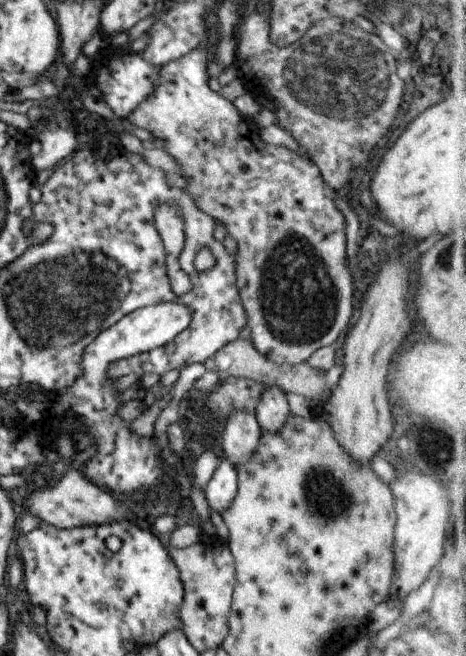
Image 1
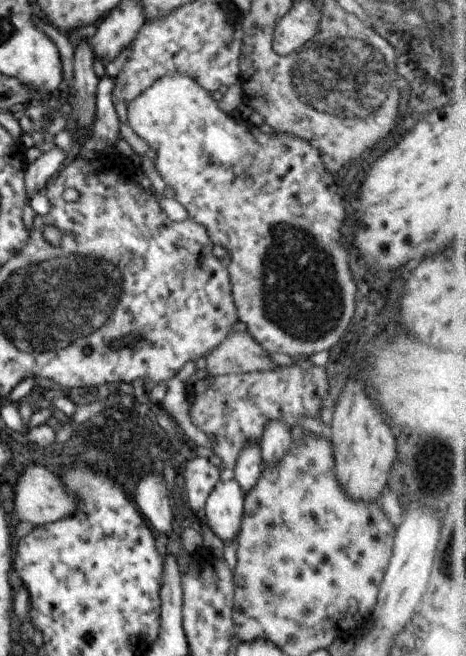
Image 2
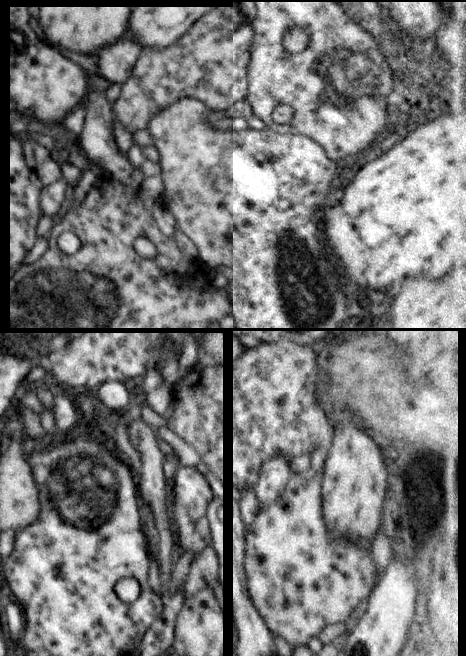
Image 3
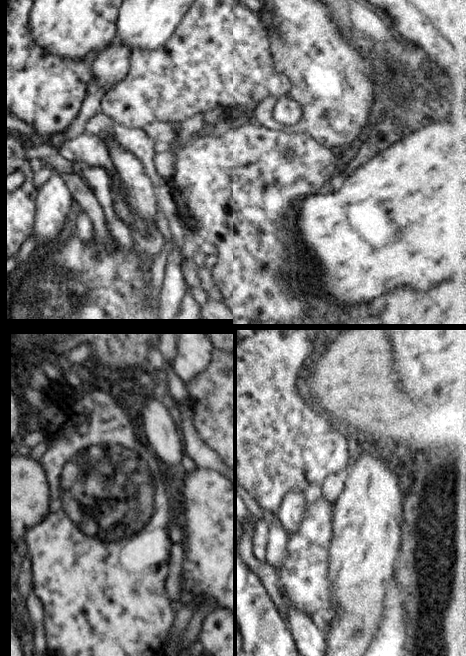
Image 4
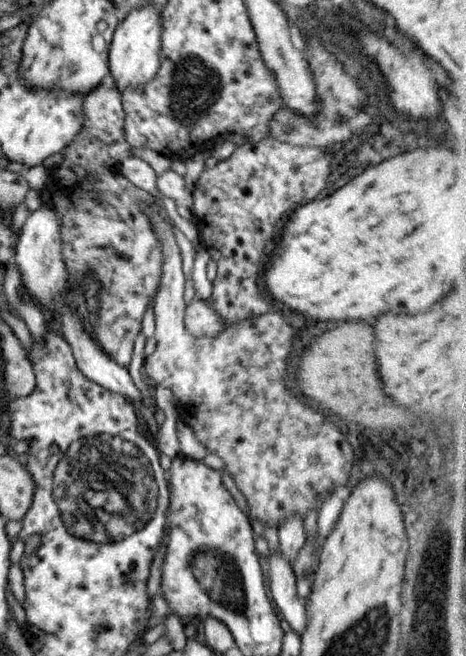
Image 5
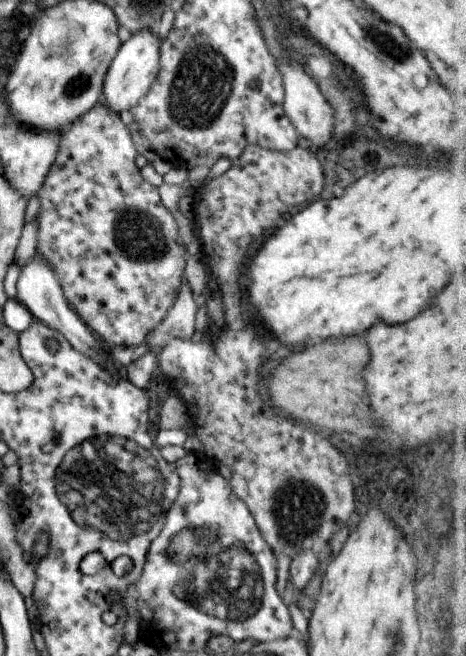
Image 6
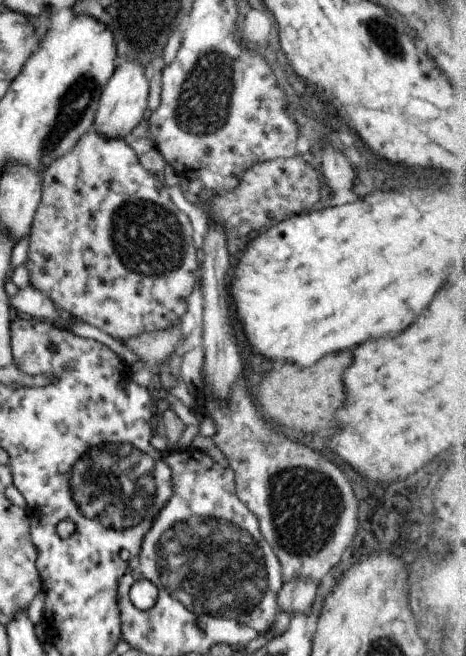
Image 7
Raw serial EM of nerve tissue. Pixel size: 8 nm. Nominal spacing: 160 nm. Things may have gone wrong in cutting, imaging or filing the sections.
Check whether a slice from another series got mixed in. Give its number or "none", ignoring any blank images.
none

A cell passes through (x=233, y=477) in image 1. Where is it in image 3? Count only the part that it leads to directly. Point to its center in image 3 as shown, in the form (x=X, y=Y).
(x=255, y=646)

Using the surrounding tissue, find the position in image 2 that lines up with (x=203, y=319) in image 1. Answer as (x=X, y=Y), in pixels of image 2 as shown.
(x=203, y=319)

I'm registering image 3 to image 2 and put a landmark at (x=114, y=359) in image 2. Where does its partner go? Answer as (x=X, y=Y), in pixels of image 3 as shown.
(x=104, y=363)

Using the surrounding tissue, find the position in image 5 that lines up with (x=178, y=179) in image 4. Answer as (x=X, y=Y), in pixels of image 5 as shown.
(x=182, y=195)

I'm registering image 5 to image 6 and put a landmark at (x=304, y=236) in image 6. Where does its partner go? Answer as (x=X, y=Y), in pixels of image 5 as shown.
(x=302, y=237)

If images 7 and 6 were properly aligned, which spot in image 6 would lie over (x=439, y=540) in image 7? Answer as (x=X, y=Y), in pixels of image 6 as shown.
(x=439, y=540)

